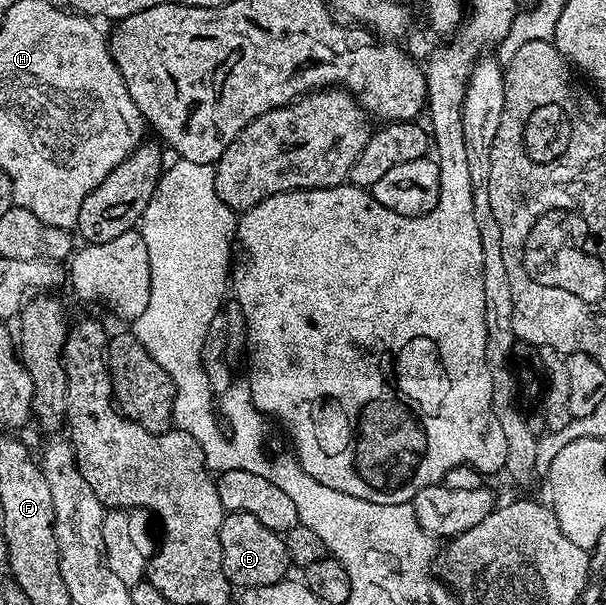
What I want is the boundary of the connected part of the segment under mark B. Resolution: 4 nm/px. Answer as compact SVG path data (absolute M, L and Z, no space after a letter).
M228 511L221 521L221 561L225 577L239 589L273 585L288 578L287 567L292 566L287 546L280 532L269 529L249 513Z

